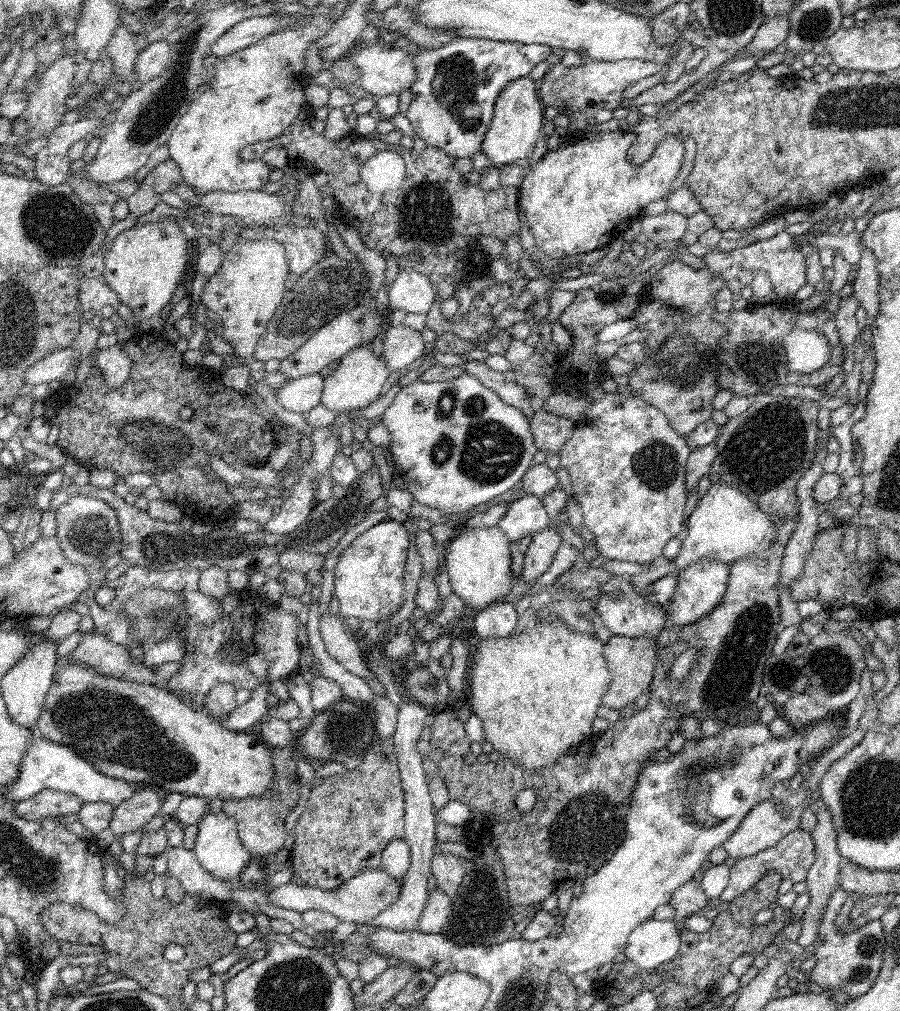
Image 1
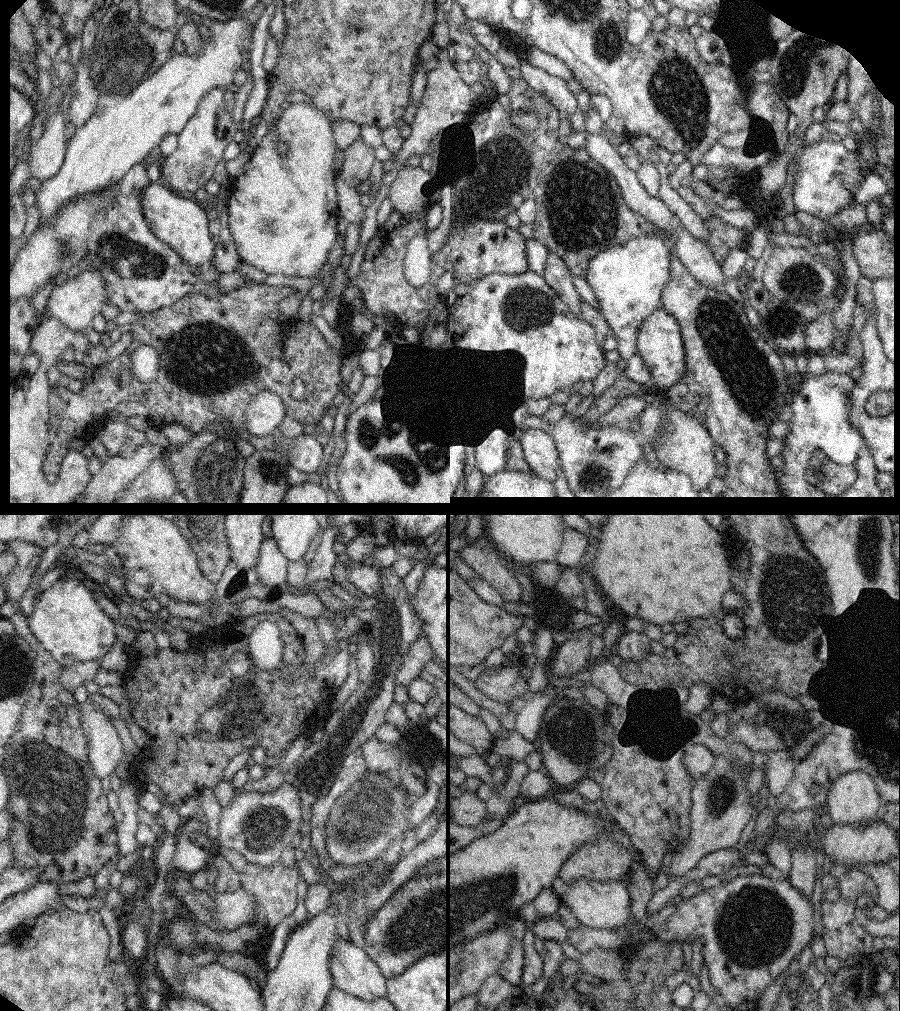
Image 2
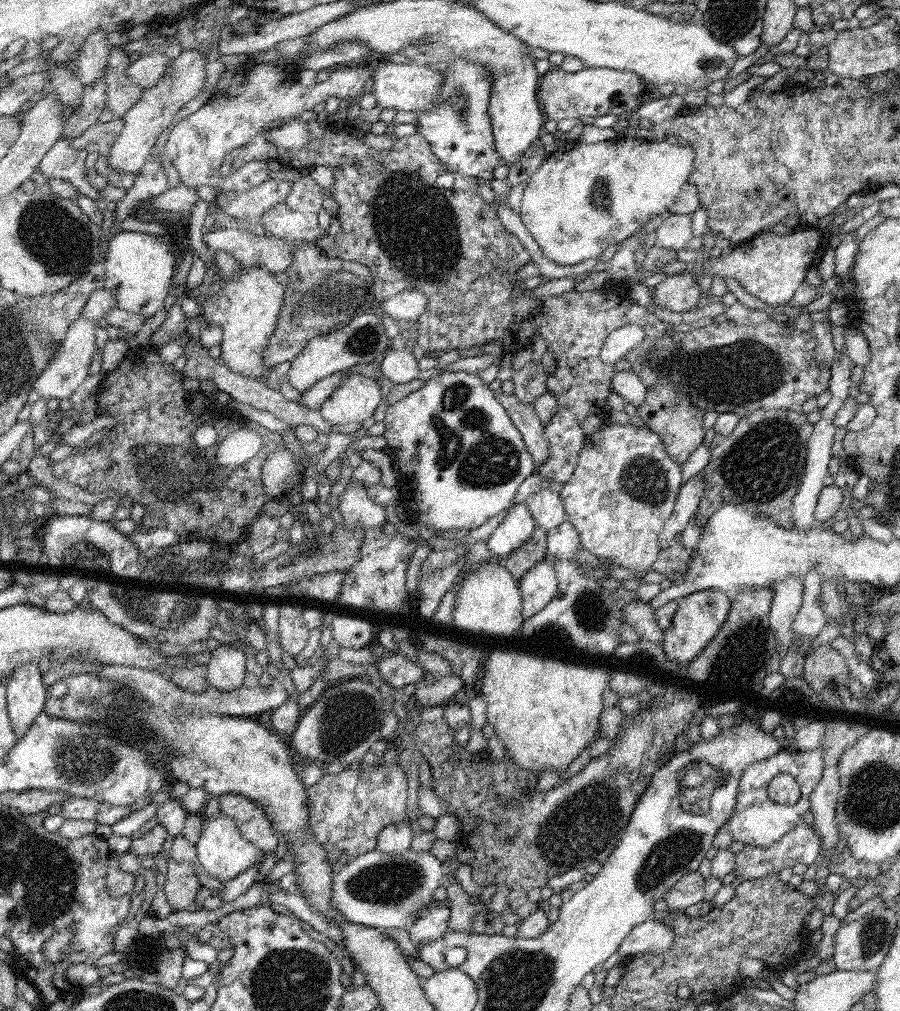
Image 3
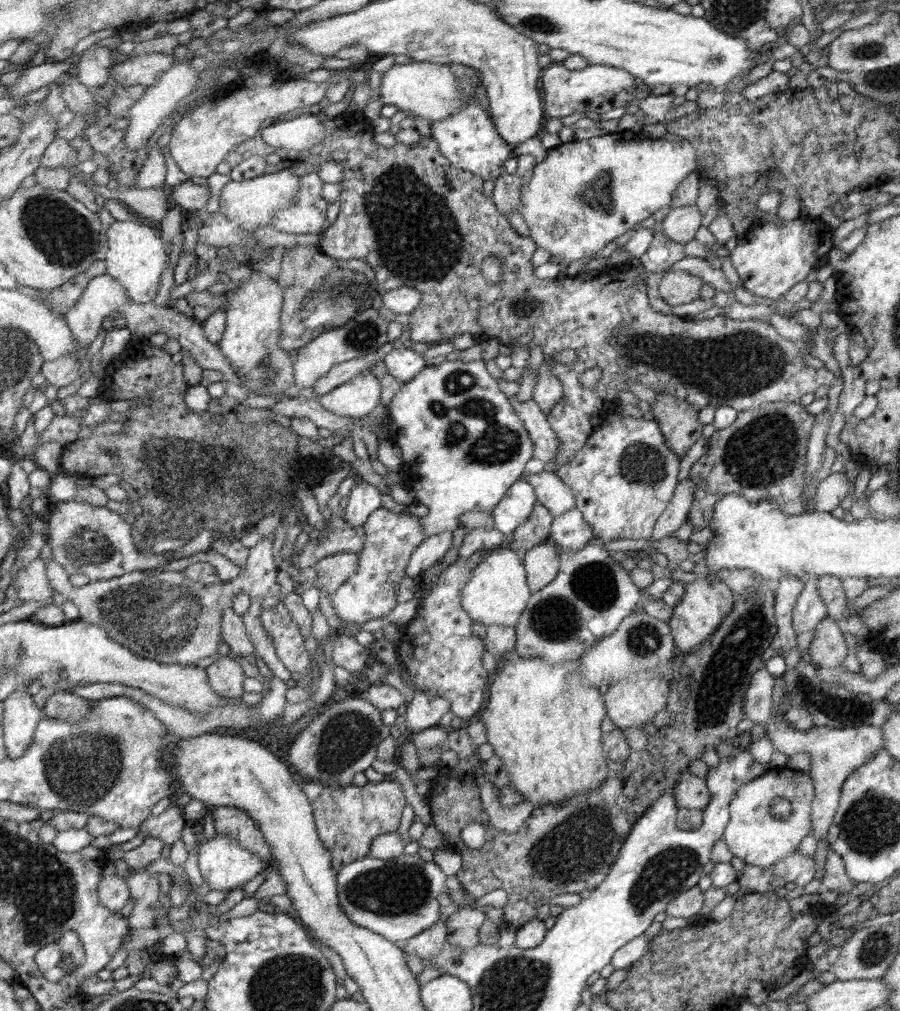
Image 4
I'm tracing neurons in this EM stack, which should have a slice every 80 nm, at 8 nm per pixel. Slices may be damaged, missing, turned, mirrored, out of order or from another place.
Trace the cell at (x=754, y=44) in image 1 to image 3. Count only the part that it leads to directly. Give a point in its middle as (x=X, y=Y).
(x=779, y=15)

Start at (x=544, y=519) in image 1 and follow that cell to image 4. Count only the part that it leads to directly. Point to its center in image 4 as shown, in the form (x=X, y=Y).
(x=516, y=507)

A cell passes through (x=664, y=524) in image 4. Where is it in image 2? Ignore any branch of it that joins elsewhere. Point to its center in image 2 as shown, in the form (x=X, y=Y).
(x=558, y=274)

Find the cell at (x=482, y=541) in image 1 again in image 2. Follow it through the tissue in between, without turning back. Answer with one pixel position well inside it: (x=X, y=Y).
(x=526, y=525)

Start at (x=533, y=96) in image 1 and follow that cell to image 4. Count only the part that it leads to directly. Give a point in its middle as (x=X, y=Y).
(x=434, y=27)

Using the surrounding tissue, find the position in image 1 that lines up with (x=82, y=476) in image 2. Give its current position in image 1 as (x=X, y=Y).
(x=253, y=183)

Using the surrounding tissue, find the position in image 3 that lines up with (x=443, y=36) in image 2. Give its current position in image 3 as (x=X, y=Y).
(x=820, y=227)

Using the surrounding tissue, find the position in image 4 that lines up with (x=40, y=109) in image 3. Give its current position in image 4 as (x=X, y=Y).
(x=41, y=103)

